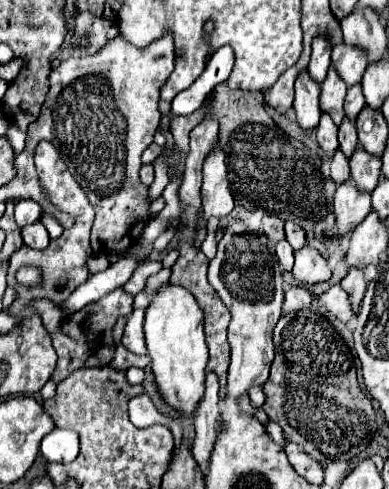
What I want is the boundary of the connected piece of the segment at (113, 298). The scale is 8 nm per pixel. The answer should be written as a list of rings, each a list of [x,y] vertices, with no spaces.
[[[118,287],[118,289],[110,291],[108,295],[104,295],[100,301],[88,303],[84,309],[76,311],[70,317],[60,321],[58,331],[50,333],[52,345],[58,355],[58,363],[52,373],[52,381],[56,385],[60,381],[64,381],[70,373],[74,373],[82,367],[106,367],[114,359],[116,341],[112,337],[112,331],[114,331],[118,317],[128,317],[132,313],[132,309],[134,309],[132,303],[134,303],[134,297],[130,297],[130,293],[126,293],[122,287]]]

